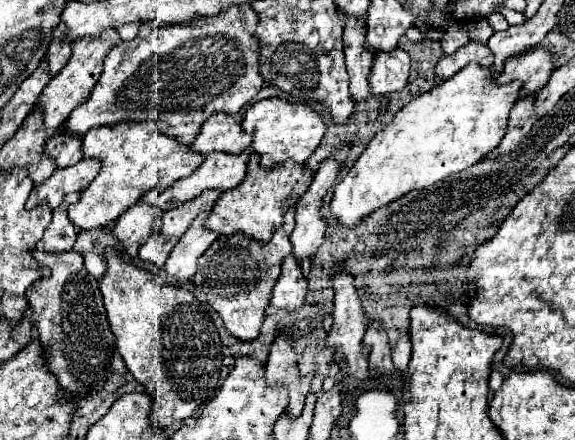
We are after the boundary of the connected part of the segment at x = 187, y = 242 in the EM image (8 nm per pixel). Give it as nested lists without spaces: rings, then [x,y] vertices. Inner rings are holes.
[[[200,214],[194,218],[192,226],[180,236],[178,244],[172,248],[170,258],[164,266],[164,272],[170,282],[180,284],[190,280],[196,274],[196,260],[202,256],[202,252],[218,238],[218,234],[204,228],[204,218],[208,214]]]

